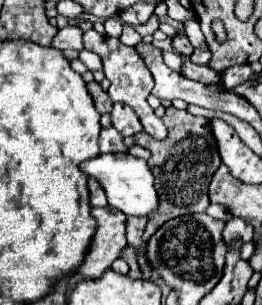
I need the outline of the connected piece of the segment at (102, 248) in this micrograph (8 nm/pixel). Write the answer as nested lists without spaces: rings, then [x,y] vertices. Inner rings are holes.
[[[93,207],[91,215],[97,221],[95,237],[87,249],[83,265],[77,269],[83,277],[101,277],[103,271],[119,257],[121,249],[127,245],[125,239],[125,215],[113,207]]]

